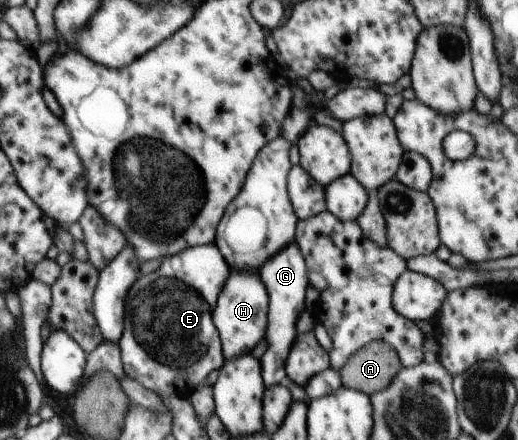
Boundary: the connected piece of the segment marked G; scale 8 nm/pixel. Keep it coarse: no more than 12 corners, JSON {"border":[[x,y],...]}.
{"border":[[294,241],[258,273],[268,291],[266,387],[287,381],[310,285]]}

